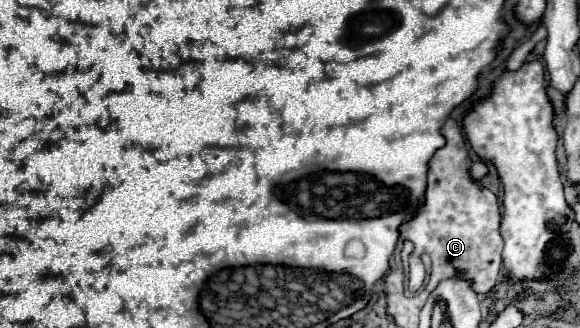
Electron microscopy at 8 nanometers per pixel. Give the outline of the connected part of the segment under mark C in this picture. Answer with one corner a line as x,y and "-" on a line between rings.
447,119
447,123
443,125
443,135
447,139
447,145
433,155
429,167
429,185
425,195
427,203
417,211
415,219
403,225
401,241
415,241
415,247
419,251
427,251
431,255
433,289
439,281
457,277
465,279
475,293
489,295
501,277
503,237
499,235
499,199
495,193
471,179
467,163
469,153
461,125
453,119

